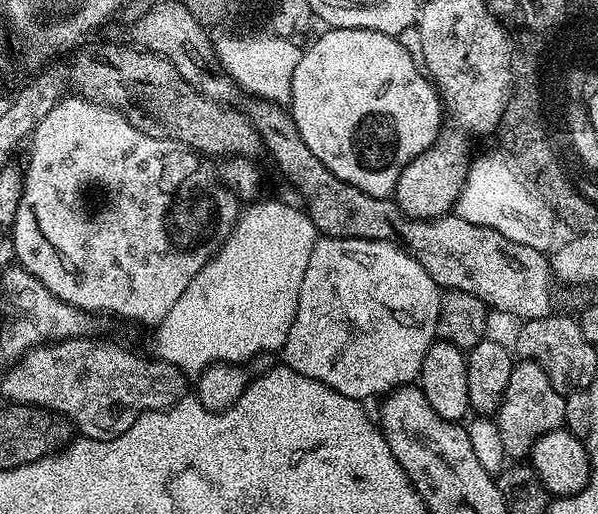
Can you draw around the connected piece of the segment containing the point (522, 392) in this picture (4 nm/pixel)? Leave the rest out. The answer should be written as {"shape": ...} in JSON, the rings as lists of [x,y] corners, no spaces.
{"shape":[[[530,360],[515,363],[512,374],[508,378],[508,390],[496,413],[501,441],[504,442],[504,450],[511,461],[525,461],[534,448],[534,443],[540,437],[565,425],[565,401],[566,396],[550,385],[548,374],[544,374],[544,370],[540,370],[538,364]]]}

